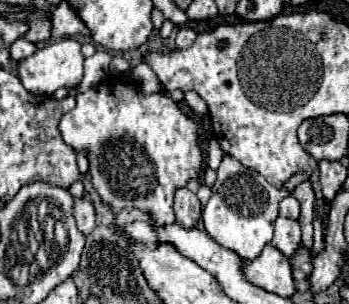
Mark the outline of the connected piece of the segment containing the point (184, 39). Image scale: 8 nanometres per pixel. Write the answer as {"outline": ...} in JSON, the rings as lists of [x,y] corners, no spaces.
{"outline":[[[180,27],[174,47],[176,49],[186,49],[186,47],[190,47],[194,43],[194,39],[196,39],[196,31],[192,31],[190,27]]]}

